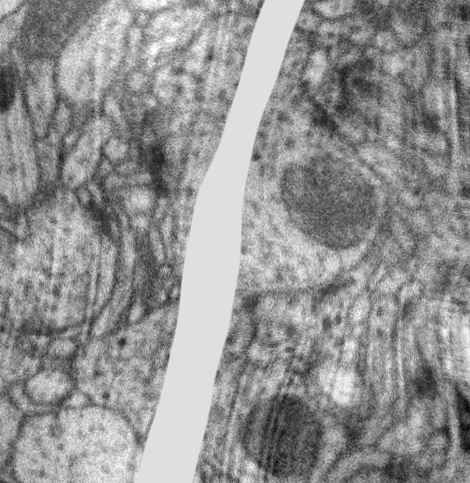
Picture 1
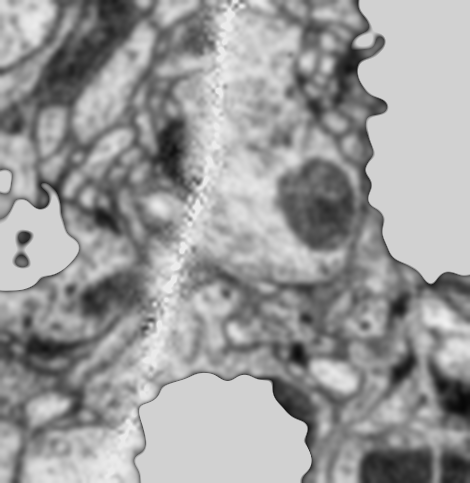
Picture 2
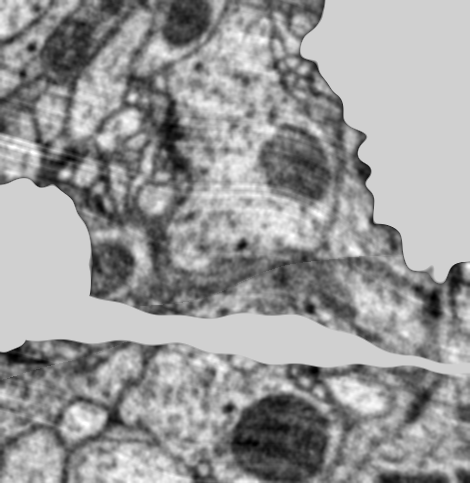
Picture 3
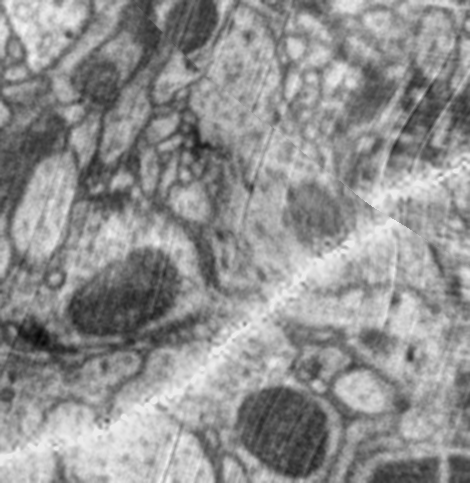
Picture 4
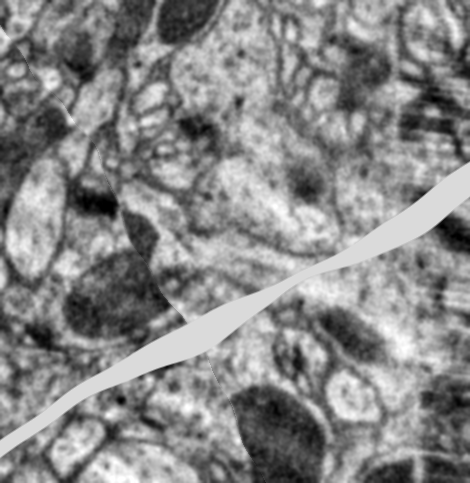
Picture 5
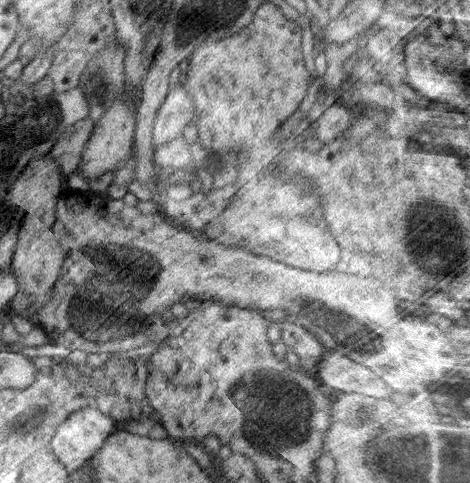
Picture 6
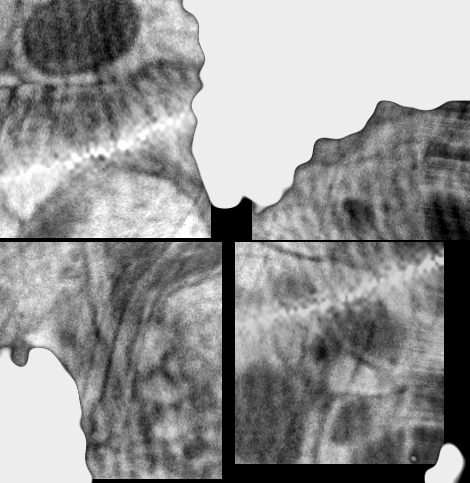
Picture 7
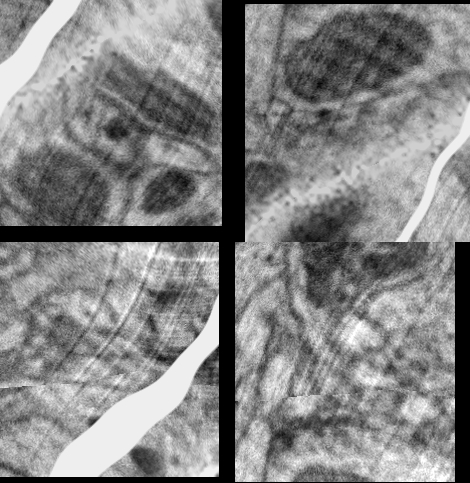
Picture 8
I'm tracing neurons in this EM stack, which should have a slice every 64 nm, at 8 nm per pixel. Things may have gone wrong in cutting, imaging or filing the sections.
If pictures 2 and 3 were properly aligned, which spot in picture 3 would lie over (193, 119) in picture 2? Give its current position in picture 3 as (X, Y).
(180, 101)

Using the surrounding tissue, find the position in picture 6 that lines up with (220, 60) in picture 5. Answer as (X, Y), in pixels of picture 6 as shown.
(243, 73)

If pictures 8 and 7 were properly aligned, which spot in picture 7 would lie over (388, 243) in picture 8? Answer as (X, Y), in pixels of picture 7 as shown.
(194, 247)

